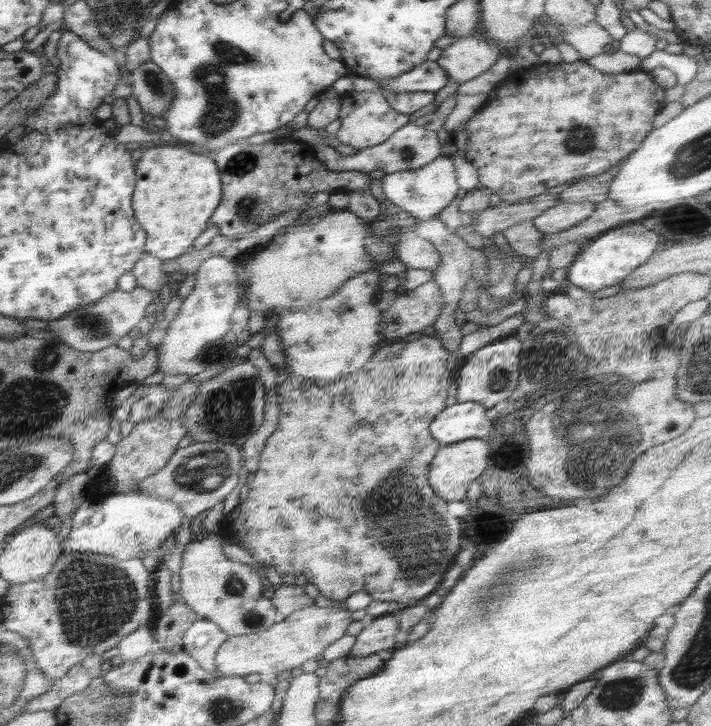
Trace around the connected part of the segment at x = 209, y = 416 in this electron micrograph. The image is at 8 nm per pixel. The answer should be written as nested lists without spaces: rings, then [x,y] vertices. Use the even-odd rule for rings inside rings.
[[[247,361],[231,367],[224,366],[216,377],[205,381],[200,388],[196,387],[192,404],[184,410],[182,427],[194,443],[225,442],[242,447],[264,421],[265,396],[264,382],[252,363]]]

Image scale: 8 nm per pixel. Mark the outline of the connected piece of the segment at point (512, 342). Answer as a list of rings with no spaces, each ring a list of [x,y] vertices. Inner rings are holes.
[[[506,336],[468,354],[464,364],[455,371],[457,386],[457,402],[474,401],[482,403],[486,410],[498,402],[506,400],[516,388],[519,380],[519,360],[522,343],[516,336]]]

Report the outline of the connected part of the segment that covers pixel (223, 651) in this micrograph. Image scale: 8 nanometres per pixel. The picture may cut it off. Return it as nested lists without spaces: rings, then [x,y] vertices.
[[[312,606],[290,613],[282,622],[274,623],[270,628],[254,634],[228,637],[214,652],[215,666],[225,676],[244,678],[266,678],[275,681],[284,671],[300,667],[305,661],[322,654],[330,644],[346,635],[352,622],[350,611],[343,608],[318,608]]]

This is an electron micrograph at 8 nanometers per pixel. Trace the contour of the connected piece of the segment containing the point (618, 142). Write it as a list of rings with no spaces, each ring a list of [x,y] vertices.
[[[579,59],[572,64],[558,64],[557,66],[550,66],[547,64],[538,64],[529,67],[526,70],[518,72],[514,70],[508,81],[500,87],[496,92],[494,98],[490,98],[490,102],[485,103],[466,124],[468,129],[468,152],[465,154],[466,160],[470,161],[476,169],[478,169],[479,183],[482,188],[489,190],[491,193],[500,196],[502,201],[508,203],[517,203],[523,200],[528,200],[537,194],[562,185],[571,179],[586,180],[591,176],[596,176],[612,167],[612,165],[622,161],[624,157],[628,157],[645,140],[646,135],[654,129],[653,120],[656,114],[666,105],[664,96],[666,90],[661,88],[654,82],[653,76],[650,72],[627,72],[617,74],[602,74],[586,62]]]

